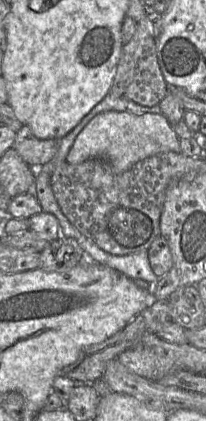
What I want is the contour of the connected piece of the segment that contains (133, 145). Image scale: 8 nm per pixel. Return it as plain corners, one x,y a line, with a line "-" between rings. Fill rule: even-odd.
106,111
96,115
78,134
66,161
78,164
101,158
111,165
115,173
120,174
147,157
170,151
181,152
180,139
163,114

